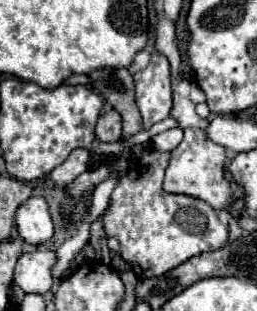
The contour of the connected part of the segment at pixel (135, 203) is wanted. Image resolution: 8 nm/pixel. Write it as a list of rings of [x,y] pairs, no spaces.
[[[144,143],[140,159],[132,159],[128,173],[120,179],[112,193],[112,205],[104,215],[104,231],[120,241],[120,255],[128,261],[138,279],[158,277],[178,267],[186,259],[222,247],[228,239],[228,225],[204,201],[188,195],[164,193],[163,180],[170,152],[153,149]]]

